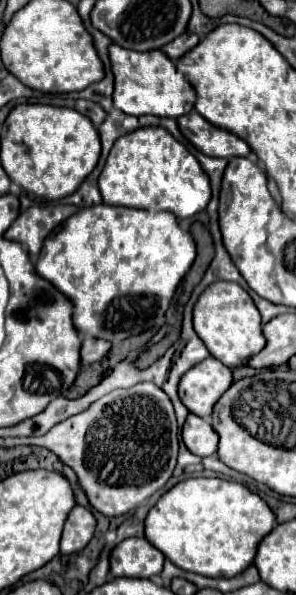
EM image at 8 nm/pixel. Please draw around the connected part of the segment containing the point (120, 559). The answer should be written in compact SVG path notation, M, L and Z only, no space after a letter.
M129 537L121 541L109 555L113 577L141 577L149 579L163 569L165 557L143 537Z

